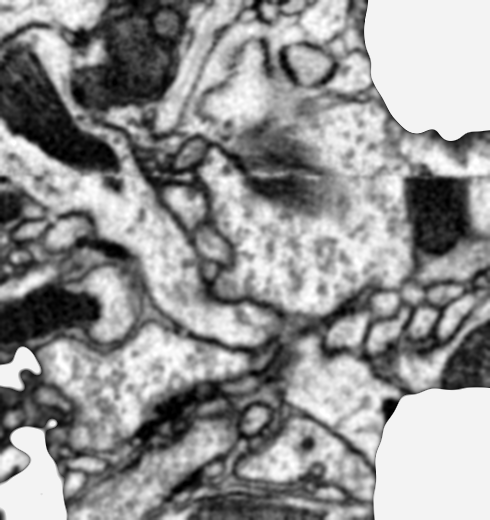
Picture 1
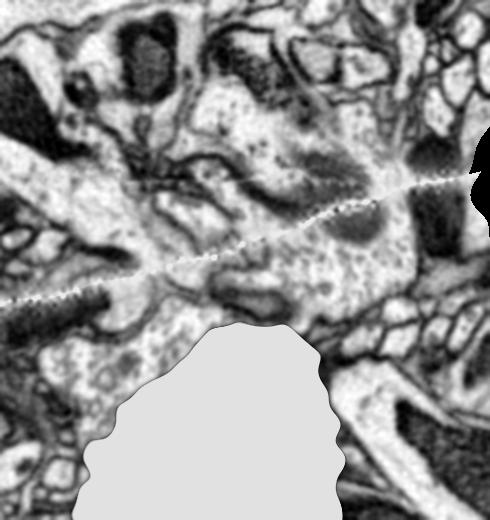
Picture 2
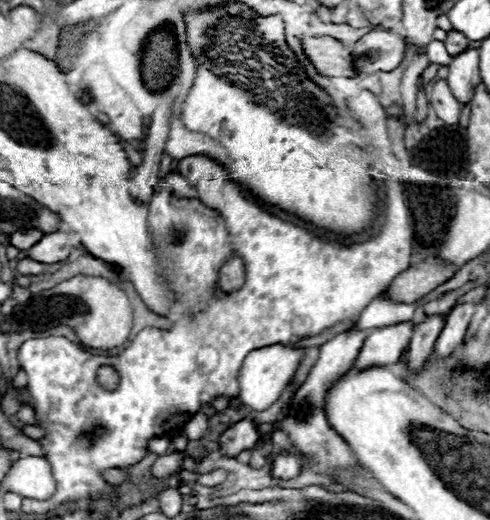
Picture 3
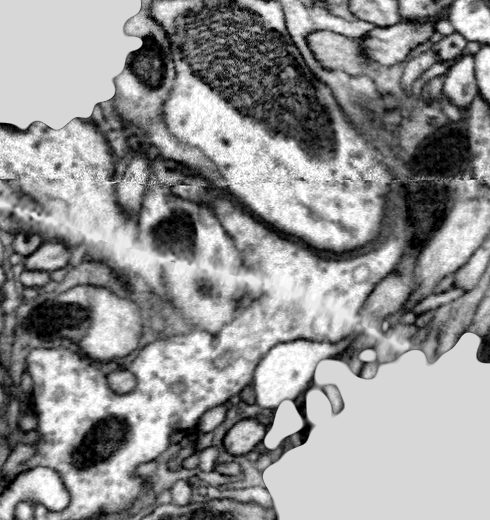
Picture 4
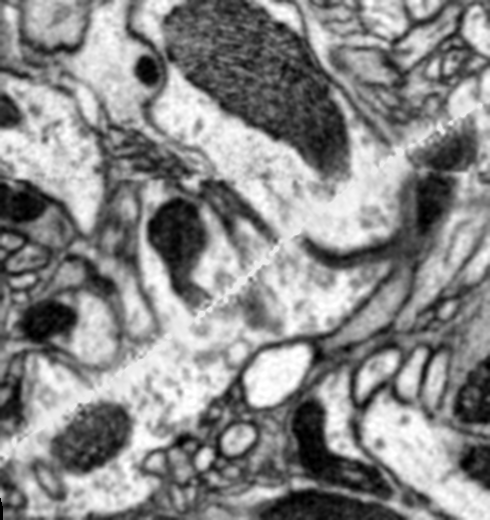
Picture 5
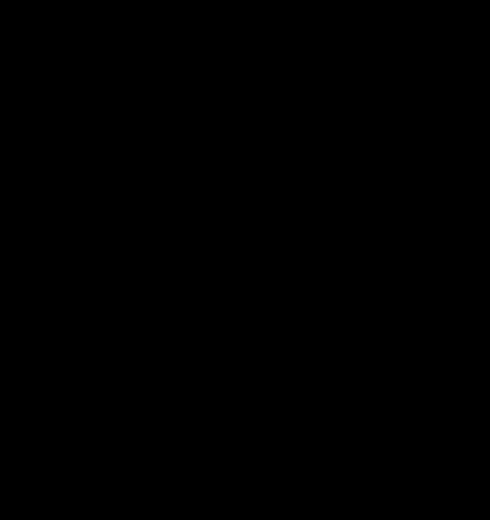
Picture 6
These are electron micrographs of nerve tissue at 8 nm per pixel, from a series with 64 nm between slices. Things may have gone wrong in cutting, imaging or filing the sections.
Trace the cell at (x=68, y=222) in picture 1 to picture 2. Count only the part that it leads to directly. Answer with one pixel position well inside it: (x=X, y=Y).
(x=50, y=242)

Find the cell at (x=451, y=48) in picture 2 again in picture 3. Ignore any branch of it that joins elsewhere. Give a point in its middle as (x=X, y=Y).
(x=456, y=43)

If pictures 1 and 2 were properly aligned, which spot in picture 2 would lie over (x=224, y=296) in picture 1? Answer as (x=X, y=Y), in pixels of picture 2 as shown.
(x=251, y=279)

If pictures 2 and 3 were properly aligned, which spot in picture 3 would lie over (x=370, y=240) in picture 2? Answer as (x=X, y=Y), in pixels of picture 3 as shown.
(x=358, y=233)

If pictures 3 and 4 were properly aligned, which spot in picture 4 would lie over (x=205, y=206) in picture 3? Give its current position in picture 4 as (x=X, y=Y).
(x=201, y=211)

